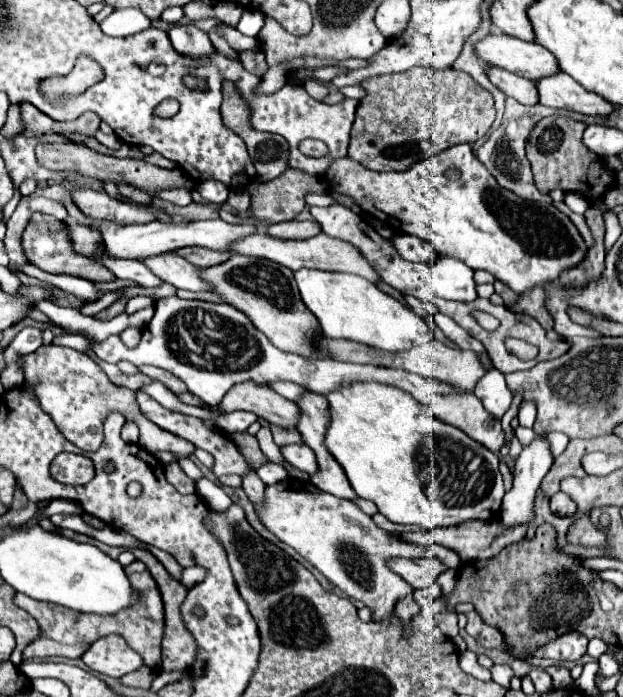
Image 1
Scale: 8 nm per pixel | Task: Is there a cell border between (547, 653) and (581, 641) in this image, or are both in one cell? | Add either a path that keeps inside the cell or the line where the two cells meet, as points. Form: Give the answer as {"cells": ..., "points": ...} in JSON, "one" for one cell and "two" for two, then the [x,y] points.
{"cells":"one","points":[[568,640]]}

